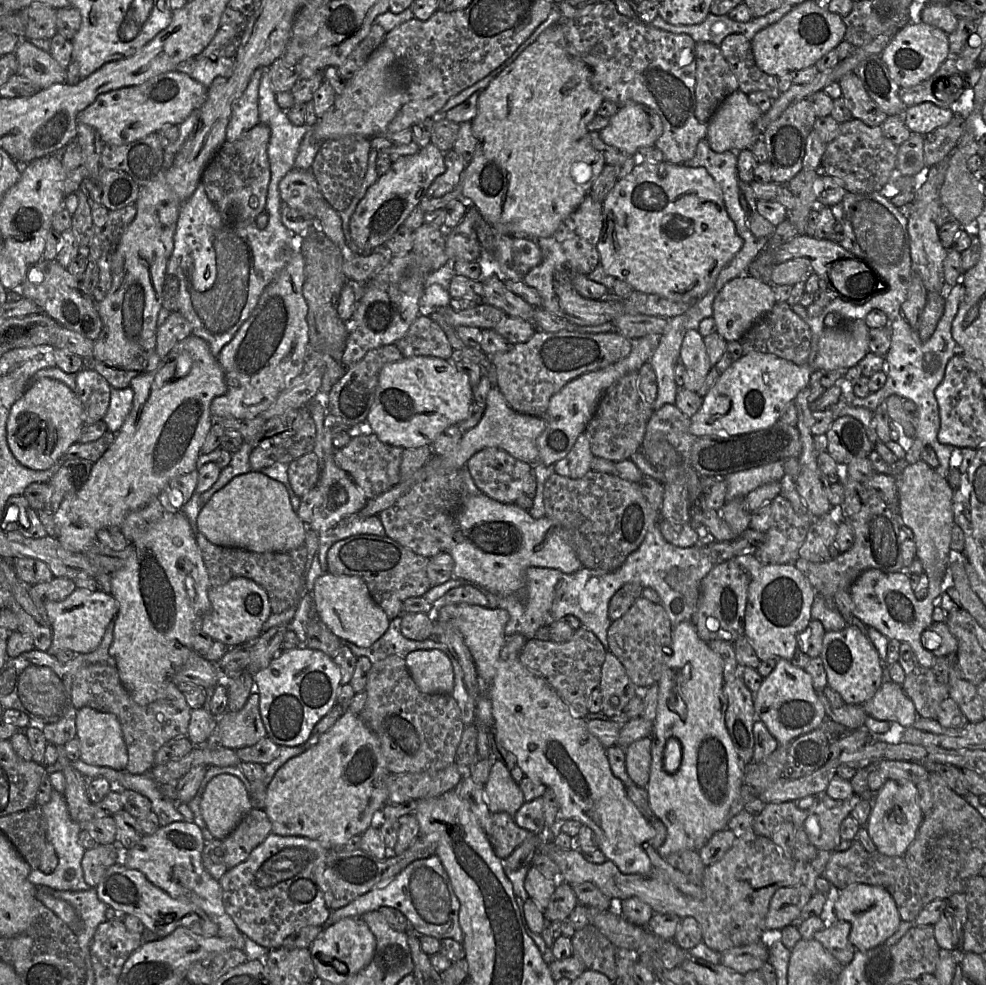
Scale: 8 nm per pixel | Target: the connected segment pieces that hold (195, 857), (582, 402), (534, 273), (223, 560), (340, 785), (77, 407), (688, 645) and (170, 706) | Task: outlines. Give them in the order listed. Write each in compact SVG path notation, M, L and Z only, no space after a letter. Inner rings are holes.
M173 822L160 827L152 835L144 835L134 847L124 851L120 861L126 867L142 872L152 884L171 897L202 909L217 924L218 936L230 941L233 948L244 951L245 936L225 911L220 883L203 866L202 850L205 844L202 831L194 822Z
M658 334L631 339L632 349L627 357L603 369L580 375L551 397L544 414L546 428L537 441L540 463L553 466L567 456L577 438L585 432L605 391L626 374L639 371L643 364L649 362L659 346L660 339L661 335Z
M589 194L553 235L537 240L542 261L527 273L524 282L539 292L542 299L541 308L576 326L601 325L612 322L622 314L644 314L670 319L685 313L690 308L693 302L672 301L660 295L638 291L623 299L611 295L600 300L582 297L572 285L572 276L578 273L588 275L599 264L597 244L602 228L602 203L595 201Z
M196 532L196 541L208 572L210 587L226 584L235 577L245 577L259 584L267 593L272 613L297 608L307 591L307 549L304 545L286 552L256 553L238 548L222 547L211 543Z
M344 712L318 741L301 754L289 759L275 774L266 790L265 808L272 833L281 836L303 836L319 841L328 849L343 849L355 835L362 835L371 827L373 817L388 800L387 770L381 745L376 734L360 715Z
M40 378L12 405L7 419L7 442L16 460L32 470L47 470L67 449L78 442L82 427L82 405L64 383Z
M684 621L678 624L672 629L672 654L668 661L663 665L663 673L660 680L658 681L659 693L658 693L658 705L657 705L657 716L654 721L654 727L651 734L651 768L650 778L646 786L649 805L654 812L655 816L666 826L667 835L664 843L657 849L658 854L666 858L674 853L681 852L684 850L696 850L699 851L710 838L718 831L727 828L727 814L733 802L737 799L740 789L744 784L744 772L743 763L740 760L731 737L728 733L725 724L725 714L727 710L727 699L723 691L724 679L723 679L723 663L721 658L710 649L707 642L703 641L697 634L696 627L693 621ZM669 738L677 738L682 745L682 760L679 769L675 773L668 773L663 766L663 752L666 742Z
M101 663L90 664L74 675L71 699L76 709L91 707L116 715L128 753L126 770L132 774L149 773L154 766L156 752L171 739L188 733L192 709L172 681L168 682L162 698L147 705L139 705L123 686L116 667Z

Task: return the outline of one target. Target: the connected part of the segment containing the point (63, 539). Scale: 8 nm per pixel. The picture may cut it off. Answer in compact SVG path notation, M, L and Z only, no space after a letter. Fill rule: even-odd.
M195 335L178 342L154 371L137 375L131 380L129 387L134 391L132 408L116 433L114 442L103 456L93 463L85 484L77 492L66 497L55 510L57 539L67 550L83 553L98 541L99 529L121 527L130 511L142 508L157 497L170 480L197 469L200 449L214 423L210 412L211 402L215 397L227 392L225 374L217 357L211 353L208 343ZM182 353L191 355L192 368L185 376L177 376L177 359Z

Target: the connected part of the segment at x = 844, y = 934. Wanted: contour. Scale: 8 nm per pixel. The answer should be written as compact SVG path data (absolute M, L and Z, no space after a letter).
M833 914L832 918L829 917L828 925L820 931L817 931L813 938L820 942L824 948L839 961L842 966L845 966L852 961L856 951L854 945L849 941L850 930L851 925L849 922L836 920Z

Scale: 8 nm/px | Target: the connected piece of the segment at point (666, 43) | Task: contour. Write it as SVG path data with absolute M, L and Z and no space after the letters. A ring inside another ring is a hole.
M613 1L593 3L584 7L571 19L562 20L562 31L568 52L589 67L591 85L605 100L616 103L619 108L627 103L642 104L660 116L663 133L655 146L662 151L667 162L683 164L694 157L699 141L706 139L708 127L695 115L696 42L691 36L674 34L647 25L638 18L632 19L622 15Z

